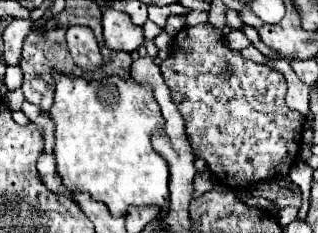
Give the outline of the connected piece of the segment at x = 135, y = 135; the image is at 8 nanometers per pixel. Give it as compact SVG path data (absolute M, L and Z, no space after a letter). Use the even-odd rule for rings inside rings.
M53 74L55 78L55 102L49 116L55 124L55 162L57 174L63 184L73 190L85 190L91 198L101 200L113 216L125 216L129 206L159 206L167 210L169 202L169 170L167 162L153 150L151 138L163 128L163 116L151 94L151 88L135 84L135 80L105 78L101 82L87 82L83 78L67 78L63 74ZM99 86L115 86L117 96L99 100Z

